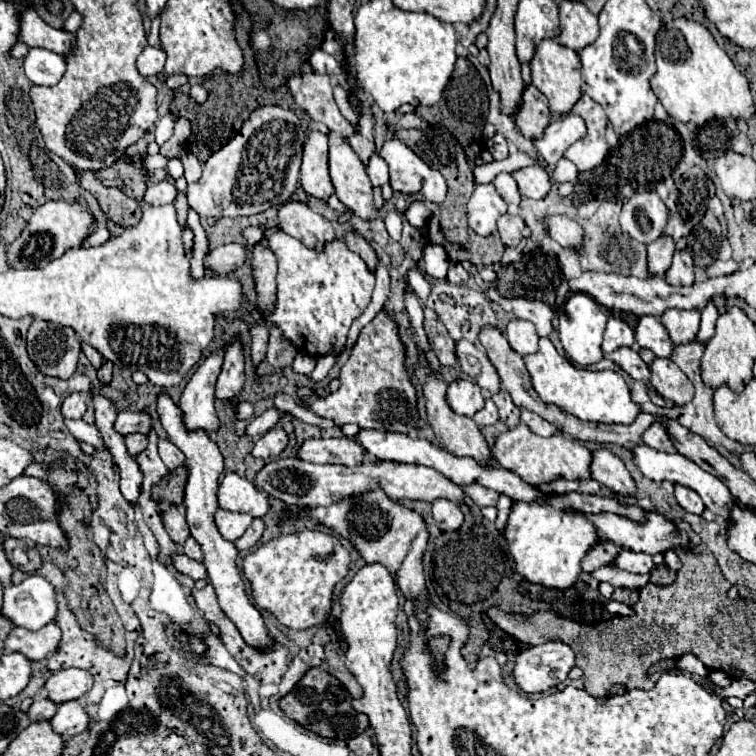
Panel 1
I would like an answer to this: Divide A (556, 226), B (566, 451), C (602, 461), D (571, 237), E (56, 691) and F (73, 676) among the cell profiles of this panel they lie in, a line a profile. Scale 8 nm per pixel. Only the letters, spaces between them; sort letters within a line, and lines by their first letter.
A D
B
C
E F

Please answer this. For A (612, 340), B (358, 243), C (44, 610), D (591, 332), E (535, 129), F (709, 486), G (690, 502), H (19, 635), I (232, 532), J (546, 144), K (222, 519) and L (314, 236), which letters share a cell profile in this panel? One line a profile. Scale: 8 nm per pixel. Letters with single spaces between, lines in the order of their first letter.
A
B
C
D
E
F
G
H
I K
J
L

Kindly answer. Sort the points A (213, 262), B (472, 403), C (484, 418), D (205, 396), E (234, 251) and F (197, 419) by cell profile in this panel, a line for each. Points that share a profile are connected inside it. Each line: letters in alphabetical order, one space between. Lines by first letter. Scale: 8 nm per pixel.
A E
B
C
D F

